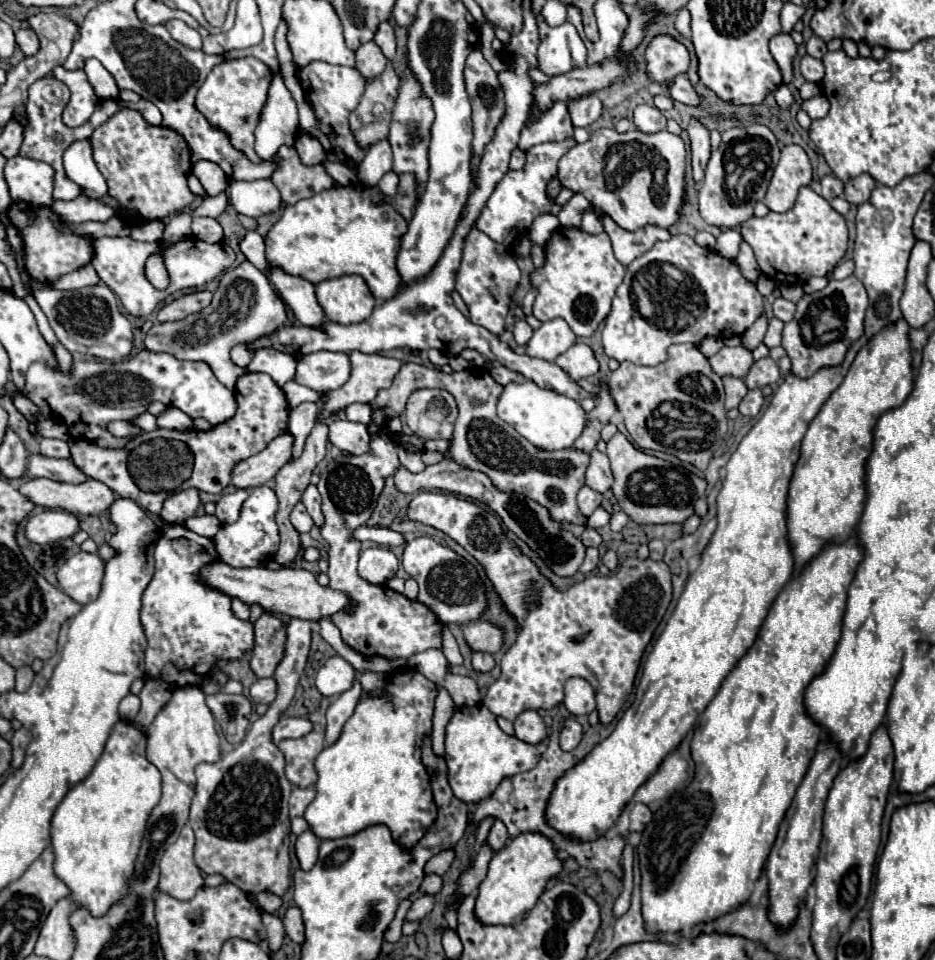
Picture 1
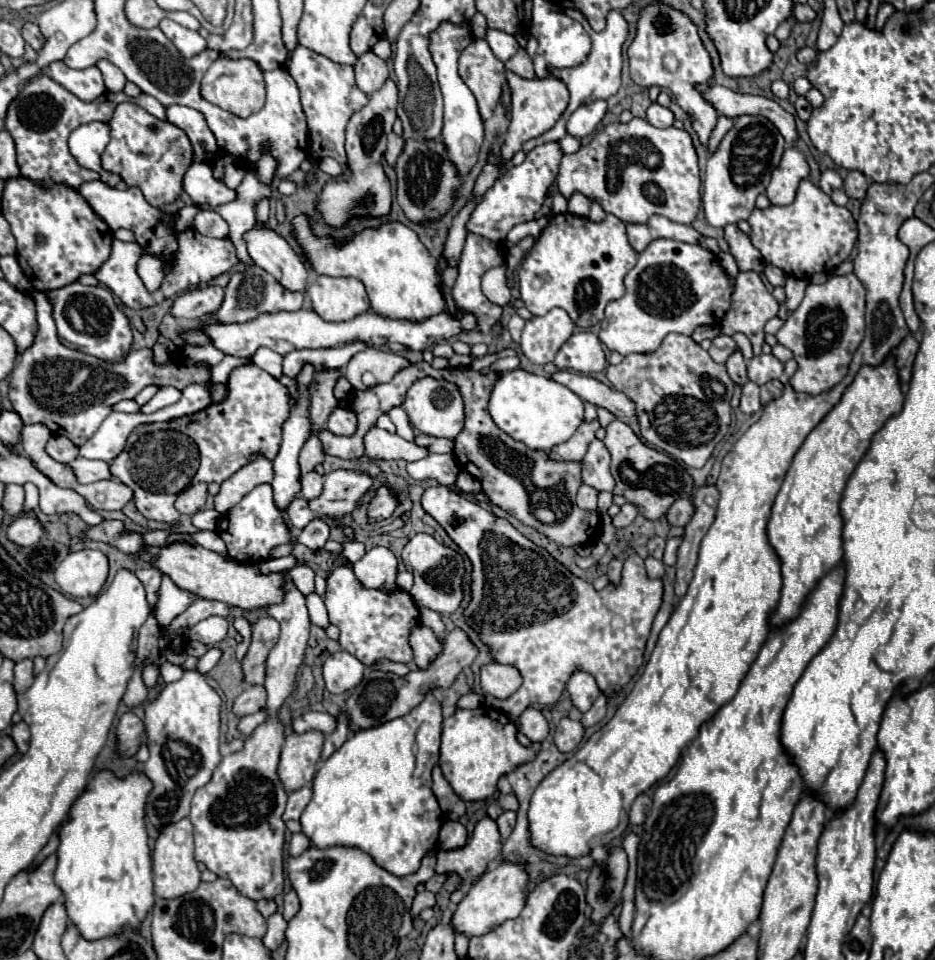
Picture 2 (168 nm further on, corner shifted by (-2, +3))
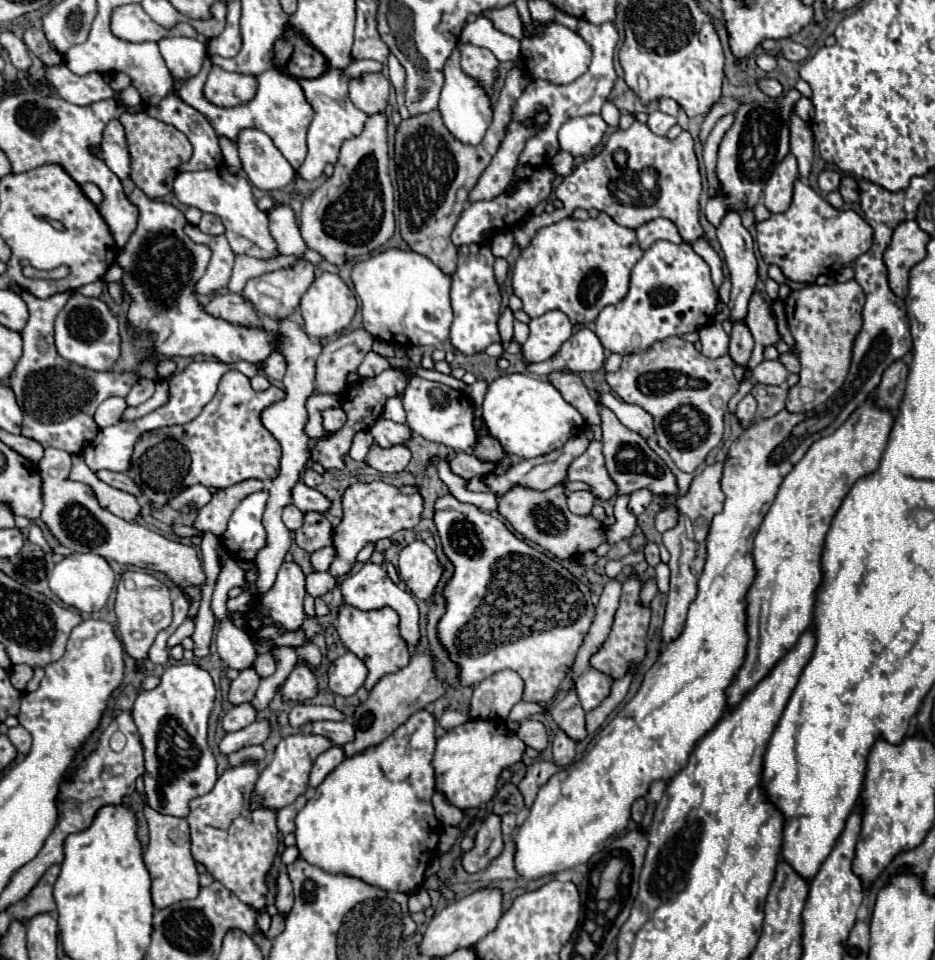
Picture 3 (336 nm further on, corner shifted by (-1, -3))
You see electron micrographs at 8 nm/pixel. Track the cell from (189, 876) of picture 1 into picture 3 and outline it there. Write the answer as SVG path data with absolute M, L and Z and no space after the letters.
M142 779L136 781L136 791L144 799L144 815L148 819L148 827L150 827L150 843L144 851L144 863L146 863L146 869L150 873L150 879L152 879L152 903L154 903L154 907L166 909L166 907L170 907L182 899L194 899L200 891L200 885L198 885L196 863L194 863L192 853L190 853L190 831L188 831L186 819L170 817L170 815L162 815L162 813L154 811L146 803Z

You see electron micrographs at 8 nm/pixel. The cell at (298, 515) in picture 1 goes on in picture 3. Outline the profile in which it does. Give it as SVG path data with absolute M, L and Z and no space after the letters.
M288 505L284 507L284 513L282 513L282 521L284 525L290 529L290 531L298 531L302 527L302 521L304 521L304 513L300 509L296 509L294 505Z

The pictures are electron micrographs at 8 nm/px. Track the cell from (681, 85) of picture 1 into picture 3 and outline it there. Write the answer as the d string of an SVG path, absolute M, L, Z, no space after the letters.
M798 115L790 117L790 153L798 159L798 171L802 179L808 179L814 157L814 133L806 121Z

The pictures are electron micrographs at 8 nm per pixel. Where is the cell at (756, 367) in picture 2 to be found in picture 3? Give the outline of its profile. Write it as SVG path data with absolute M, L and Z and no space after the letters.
M762 361L752 371L752 377L764 385L782 385L782 383L786 383L788 371L780 361Z

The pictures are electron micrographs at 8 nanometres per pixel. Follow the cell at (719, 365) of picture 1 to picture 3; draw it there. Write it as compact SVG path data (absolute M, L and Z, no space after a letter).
M714 321L714 323L708 323L706 327L702 327L698 331L700 335L700 343L702 343L702 353L706 357L722 357L724 353L728 353L728 335L726 331L722 329L722 323Z

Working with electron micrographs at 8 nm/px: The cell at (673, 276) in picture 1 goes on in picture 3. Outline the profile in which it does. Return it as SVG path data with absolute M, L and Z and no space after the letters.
M656 241L632 269L628 295L616 305L606 305L600 311L594 321L594 331L600 343L612 353L638 353L648 349L654 341L698 331L700 317L704 327L704 319L716 313L716 299L710 267L688 243L676 245L670 241Z

